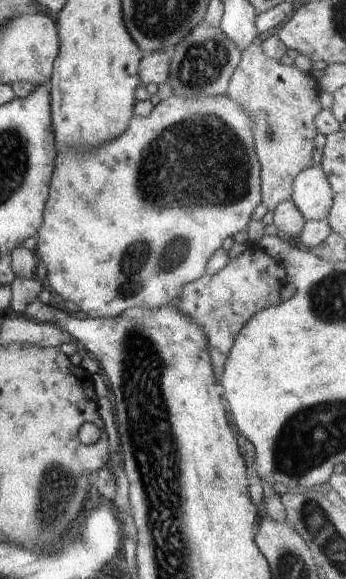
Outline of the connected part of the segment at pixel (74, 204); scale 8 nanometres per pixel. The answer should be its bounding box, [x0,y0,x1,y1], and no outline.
[35,96,261,318]

